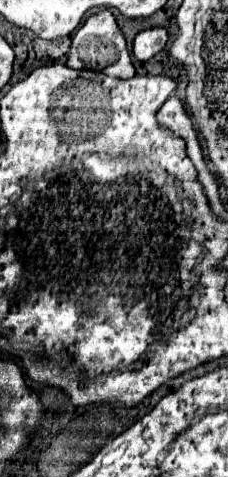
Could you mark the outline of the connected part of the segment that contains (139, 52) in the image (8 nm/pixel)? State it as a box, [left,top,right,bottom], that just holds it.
[132,28,168,60]

